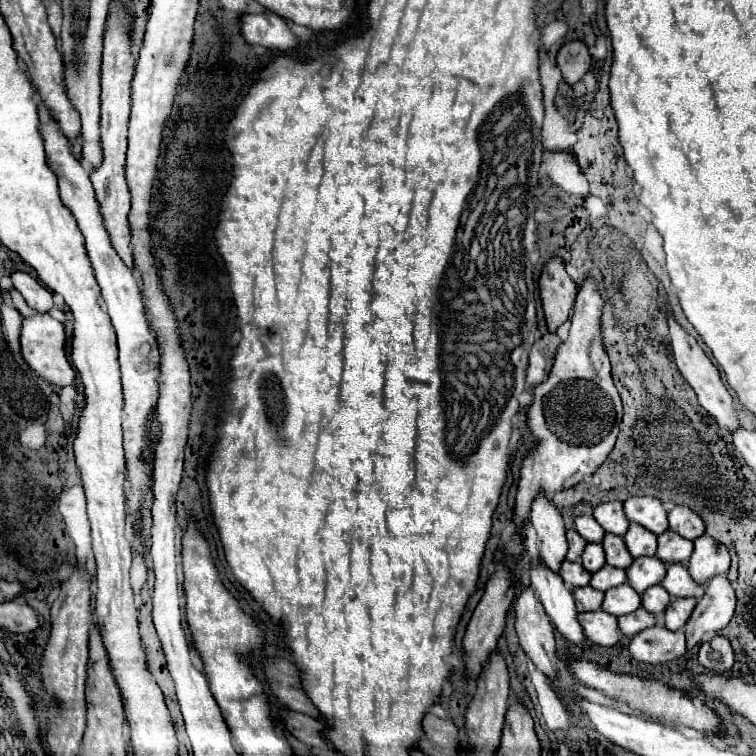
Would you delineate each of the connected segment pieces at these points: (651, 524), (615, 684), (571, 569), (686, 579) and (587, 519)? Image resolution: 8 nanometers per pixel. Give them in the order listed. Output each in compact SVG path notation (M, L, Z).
M654 496L628 498L624 502L624 512L630 522L646 526L654 534L662 534L668 530L668 518L666 518L668 512L666 512L662 500L658 500Z
M576 660L570 664L570 672L584 684L584 686L590 686L590 688L596 688L596 690L602 690L606 696L610 698L616 698L616 700L622 700L626 704L630 704L632 708L636 710L642 710L654 718L664 718L666 722L672 722L672 724L680 724L680 726L688 726L688 728L694 728L698 730L700 734L708 734L708 732L718 732L720 730L720 720L718 716L706 708L698 698L690 698L688 694L680 692L680 690L674 690L674 688L668 688L666 684L662 682L656 682L656 680L642 680L642 678L636 678L636 676L620 676L620 674L614 674L606 668L600 668L592 662L586 662L586 660Z
M564 560L564 562L562 562L560 576L562 576L562 580L564 580L568 586L572 586L572 588L586 586L586 584L590 584L590 578L592 578L592 574L590 574L590 572L586 572L582 564L568 562L568 560Z
M674 562L668 566L668 572L666 572L666 578L662 580L662 586L668 590L668 594L672 598L692 596L692 598L700 600L706 592L706 586L694 582L694 578L690 578L688 566L682 562Z
M578 516L576 518L576 530L586 542L602 542L604 528L594 520L594 516Z

